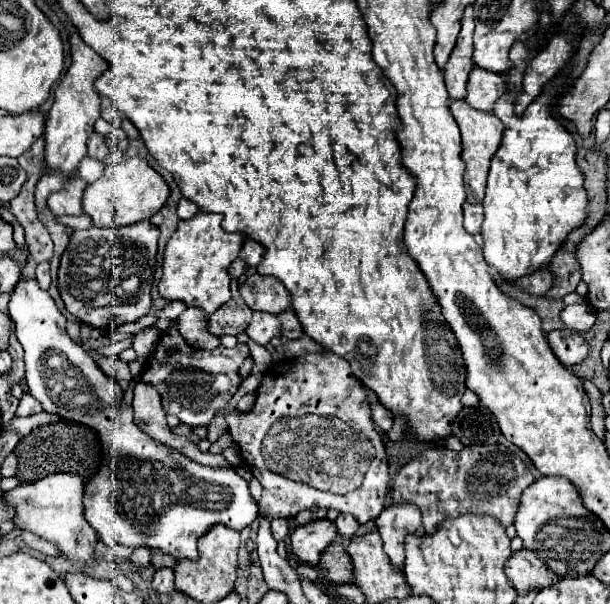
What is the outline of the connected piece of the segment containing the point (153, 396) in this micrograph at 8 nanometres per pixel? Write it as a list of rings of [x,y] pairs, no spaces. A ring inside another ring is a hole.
[[[136,382],[134,386],[134,422],[136,426],[146,432],[150,438],[172,446],[174,450],[182,452],[184,456],[188,456],[190,460],[202,464],[202,466],[214,466],[214,468],[232,468],[228,464],[228,460],[222,454],[210,454],[210,452],[200,452],[196,444],[192,444],[188,438],[184,436],[176,436],[170,432],[168,424],[166,424],[166,416],[160,404],[160,394],[156,390],[156,386],[146,384],[146,382]]]

